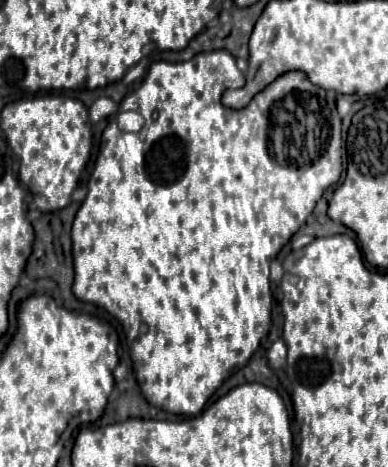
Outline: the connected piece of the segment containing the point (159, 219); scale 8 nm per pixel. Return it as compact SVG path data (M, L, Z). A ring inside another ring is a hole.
M213 50L213 52L201 52L201 54L195 54L191 60L187 60L187 62L175 62L175 64L171 64L171 62L153 62L151 66L149 66L149 70L147 70L147 76L145 76L145 80L143 80L143 84L133 92L133 94L129 94L129 96L125 96L123 98L123 102L119 104L119 110L121 112L125 112L125 110L135 110L135 112L139 112L141 116L143 116L145 120L145 126L143 126L143 130L141 132L121 132L119 130L119 126L117 126L117 120L113 118L111 122L109 122L109 126L103 130L103 138L101 138L101 148L99 148L99 156L97 156L97 160L95 160L95 170L93 170L93 174L89 176L89 192L87 192L87 196L85 196L85 200L83 200L83 204L81 204L81 208L79 208L79 212L77 212L77 216L75 216L75 220L73 220L73 230L71 230L71 238L73 238L73 262L75 262L75 282L73 282L73 294L79 298L79 300L83 300L83 302L93 302L93 304L99 304L99 306L103 306L115 320L119 320L121 322L121 326L123 326L123 330L125 330L125 334L127 334L127 344L129 344L129 350L131 350L131 360L133 360L133 368L135 368L135 374L137 374L137 382L139 382L139 386L141 386L141 392L143 392L143 396L149 400L149 404L153 404L153 406L157 406L157 408L161 408L165 412L169 412L172 414L197 414L197 412L201 412L203 408L205 408L205 404L207 404L207 400L213 396L213 392L223 384L223 380L233 372L233 370L237 370L237 368L243 368L245 364L247 364L247 360L253 356L253 352L259 348L259 344L261 344L261 340L267 336L267 332L269 332L269 326L271 326L271 302L273 302L273 298L271 298L271 288L269 288L269 264L271 264L271 260L277 256L277 252L283 248L283 244L301 228L301 224L309 218L309 214L313 212L313 206L317 204L317 200L321 198L321 194L323 194L323 190L325 188L329 188L331 184L335 184L335 182L339 182L339 178L341 178L341 173L343 171L343 146L344 141L341 134L342 128L342 121L336 111L331 113L333 116L333 120L331 120L330 128L323 128L321 130L321 138L319 138L319 148L317 148L317 144L315 146L311 146L311 148L307 148L307 152L301 152L301 156L287 156L287 160L285 162L277 162L277 160L273 160L271 158L271 154L269 154L269 110L271 110L271 106L273 106L273 102L275 100L281 100L283 96L287 96L287 94L291 94L295 88L301 88L301 90L305 90L305 88L309 88L309 86L313 86L313 90L319 90L320 88L313 85L309 79L307 78L306 74L299 71L293 70L290 72L285 72L285 74L281 74L277 80L273 80L265 90L261 90L251 102L249 102L249 106L247 108L241 108L241 110L231 110L231 108L225 108L223 104L221 104L221 94L223 94L223 90L227 90L227 88L234 88L238 89L243 87L245 84L244 75L240 72L236 65L236 58L227 52L227 50ZM157 112L157 120L151 120L151 114L155 114ZM141 326L147 326L147 330L145 332L141 332L139 328Z

